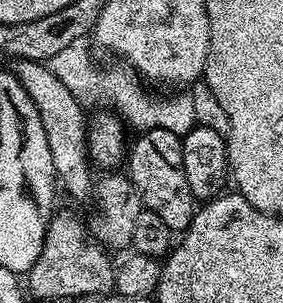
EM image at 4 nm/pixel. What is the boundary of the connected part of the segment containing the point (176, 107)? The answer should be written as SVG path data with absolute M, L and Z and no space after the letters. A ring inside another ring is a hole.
M87 38L73 40L69 48L57 52L57 56L53 56L53 60L49 63L53 76L57 76L57 80L61 80L61 84L65 84L65 88L73 92L73 96L83 107L110 108L130 129L132 126L135 132L165 128L169 132L182 136L188 134L198 123L200 126L213 128L217 133L226 135L229 116L221 112L221 104L217 104L217 96L213 96L206 82L200 80L190 87L191 98L187 92L171 92L168 93L171 94L168 98L150 98L143 91L144 83L134 70L130 68L98 70L91 63L90 49L92 50L92 47Z

